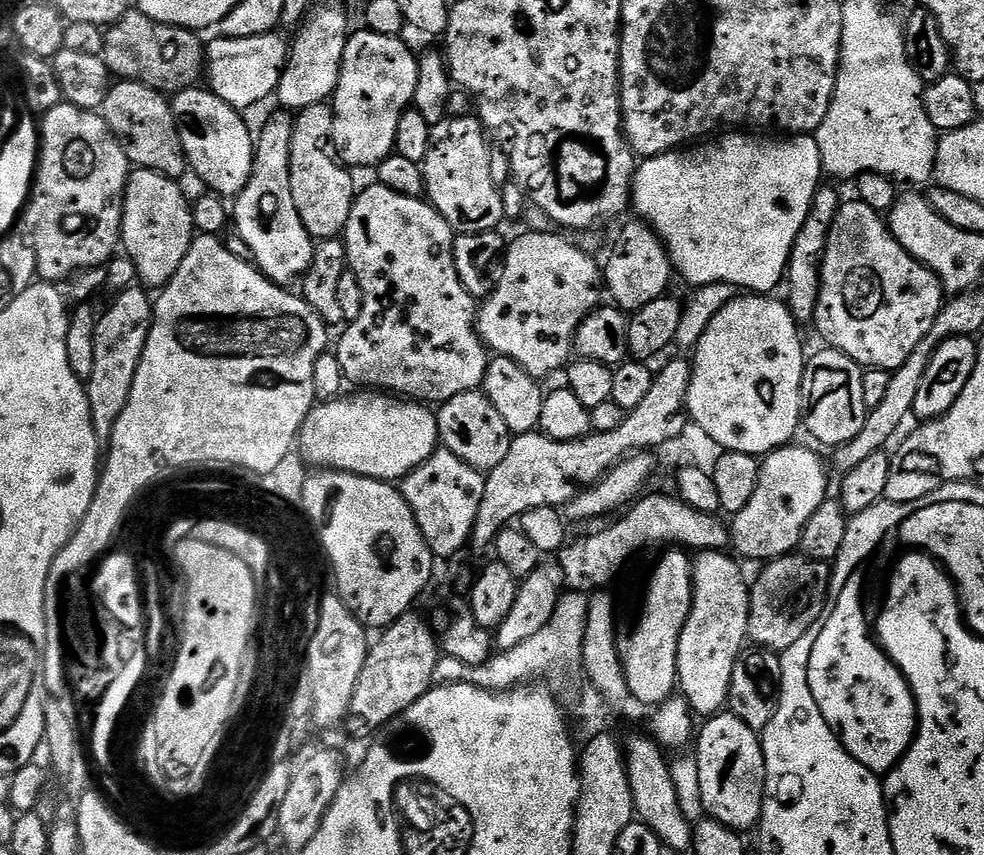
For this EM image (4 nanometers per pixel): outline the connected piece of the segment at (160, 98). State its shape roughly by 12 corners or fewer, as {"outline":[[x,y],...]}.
{"outline":[[113,83],[102,115],[129,165],[186,169],[165,93]]}

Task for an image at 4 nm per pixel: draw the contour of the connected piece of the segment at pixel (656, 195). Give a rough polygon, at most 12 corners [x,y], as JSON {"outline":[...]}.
{"outline":[[740,130],[639,161],[675,275],[772,294],[815,135]]}

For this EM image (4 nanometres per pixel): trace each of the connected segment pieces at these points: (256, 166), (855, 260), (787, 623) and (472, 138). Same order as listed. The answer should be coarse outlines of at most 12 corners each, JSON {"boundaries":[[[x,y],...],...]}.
{"boundaries":[[[294,116],[254,140],[236,232],[268,280],[308,273],[314,241],[290,194]],[[859,198],[841,203],[814,328],[895,370],[946,303]],[[769,560],[751,585],[748,640],[783,654],[828,601],[830,568]],[[475,115],[432,125],[427,203],[453,233],[504,220],[486,129]]]}

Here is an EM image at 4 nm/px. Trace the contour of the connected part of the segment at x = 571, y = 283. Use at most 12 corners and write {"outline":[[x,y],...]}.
{"outline":[[554,232],[507,245],[485,348],[561,371],[602,304],[601,265]]}

